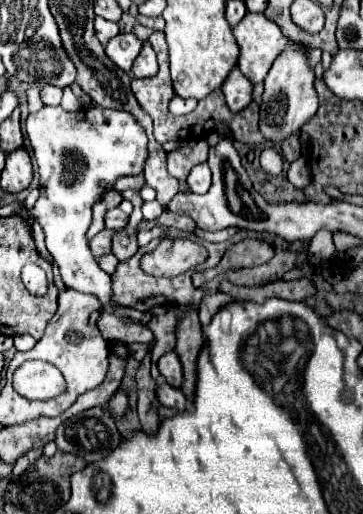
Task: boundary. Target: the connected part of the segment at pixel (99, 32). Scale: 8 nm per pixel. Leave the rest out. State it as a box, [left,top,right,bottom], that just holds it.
[94,17,120,45]

